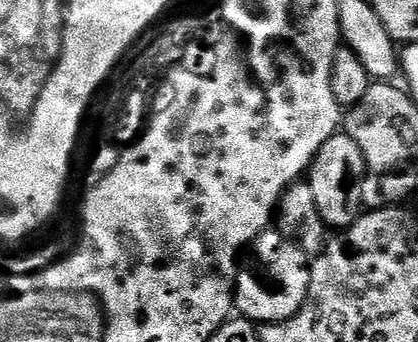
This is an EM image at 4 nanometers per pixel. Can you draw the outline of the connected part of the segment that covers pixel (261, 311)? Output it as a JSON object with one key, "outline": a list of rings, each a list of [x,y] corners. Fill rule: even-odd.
{"outline":[[[266,229],[251,244],[253,260],[237,277],[235,307],[244,318],[257,325],[284,323],[305,304],[309,288],[310,260],[299,244],[276,229]]]}

